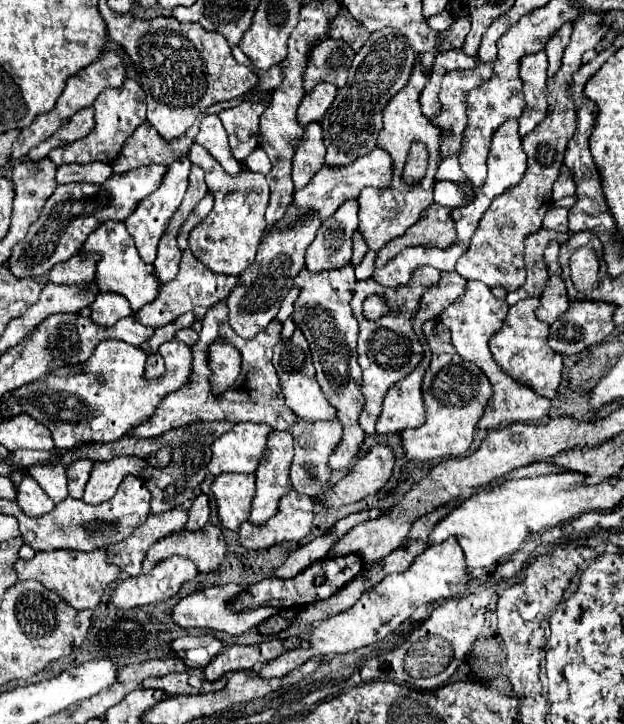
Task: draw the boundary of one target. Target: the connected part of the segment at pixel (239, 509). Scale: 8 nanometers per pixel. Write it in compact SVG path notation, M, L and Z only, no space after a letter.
M225 472L213 480L211 492L217 502L221 524L229 530L237 530L249 516L255 492L255 476Z

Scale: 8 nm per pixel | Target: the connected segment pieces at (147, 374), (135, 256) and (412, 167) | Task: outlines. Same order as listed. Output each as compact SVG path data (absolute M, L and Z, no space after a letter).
M147 354L143 378L145 378L145 380L157 380L157 378L161 376L161 372L165 372L165 366L163 366L161 356L159 356L159 354Z
M109 222L103 224L101 228L97 228L97 232L93 232L87 242L83 244L81 252L83 256L87 254L99 254L99 262L97 262L97 274L95 274L95 282L99 292L115 292L121 294L129 300L133 312L137 312L141 306L149 304L155 300L161 284L157 280L157 276L153 276L155 268L153 264L145 264L133 244L133 238L129 236L125 224L117 224L117 222Z
M415 140L411 144L409 158L407 158L407 164L405 164L401 180L405 184L409 184L409 186L411 184L419 184L421 178L425 176L425 172L427 172L427 162L429 162L429 148L423 142Z

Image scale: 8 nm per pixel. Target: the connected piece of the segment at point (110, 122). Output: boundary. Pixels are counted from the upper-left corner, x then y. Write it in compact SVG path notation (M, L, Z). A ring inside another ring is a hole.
M127 78L121 88L103 90L97 96L93 108L95 108L95 126L93 126L93 130L85 138L79 138L77 142L63 144L63 146L55 148L49 154L49 158L57 166L67 164L67 162L87 164L87 162L95 162L95 160L101 160L105 164L113 164L113 160L117 160L117 152L121 150L125 140L135 132L135 128L139 124L145 122L145 92L135 80Z

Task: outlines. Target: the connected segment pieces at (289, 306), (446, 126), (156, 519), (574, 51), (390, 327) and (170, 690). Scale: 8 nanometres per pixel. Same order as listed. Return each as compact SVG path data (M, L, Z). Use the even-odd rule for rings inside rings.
M296 286L292 287L287 296L283 299L280 307L280 311L277 314L277 320L284 322L294 312L294 303L298 298L300 289Z
M477 60L477 66L473 70L451 70L443 76L441 92L439 92L439 100L443 108L441 108L441 116L433 120L433 124L439 126L445 134L441 142L441 158L447 154L457 156L457 148L461 148L461 136L467 124L467 114L465 114L467 94L469 90L483 84L489 74L493 74L493 64Z
M173 508L163 514L149 514L131 536L121 540L121 544L111 544L107 548L107 556L111 564L117 564L127 576L139 576L147 550L163 536L183 530L185 522L187 512L183 508Z
M583 14L579 20L575 20L571 42L565 48L561 68L555 76L547 78L547 116L533 132L523 138L523 150L527 154L527 172L523 180L513 186L513 190L493 200L493 204L481 218L477 232L471 238L469 250L465 252L465 256L461 256L461 260L457 260L455 270L465 276L465 280L479 280L487 286L501 286L505 290L519 288L525 282L525 268L521 264L521 240L529 232L537 232L537 228L541 228L541 222L553 202L551 186L563 168L563 152L567 148L569 136L573 136L573 128L577 128L577 114L569 98L571 76L581 68L581 56L587 50L593 50L605 36L605 32L607 28L601 22L601 14Z
M421 266L413 272L413 278L407 286L397 286L397 288L385 288L379 282L375 282L373 278L367 280L357 280L355 282L355 290L353 290L353 300L351 300L351 308L353 314L359 322L359 344L357 344L357 352L359 352L359 366L363 368L363 382L361 382L361 392L365 396L365 408L361 412L359 424L365 430L365 434L373 434L375 432L375 422L381 414L381 404L383 398L387 394L387 390L399 382L401 378L405 378L421 360L421 342L417 340L413 328L411 328L411 316L415 314L417 306L419 306L419 298L423 296L423 292L431 286L437 284L439 280L439 272L435 268L429 266ZM373 290L383 290L383 294L387 294L387 304L389 304L389 312L379 318L379 320L367 320L361 314L361 302L365 300L365 296L369 296Z
M187 672L183 674L165 674L161 678L149 678L143 684L145 688L161 688L167 692L167 696L175 696L175 694L185 694L185 692L193 692L187 684Z

